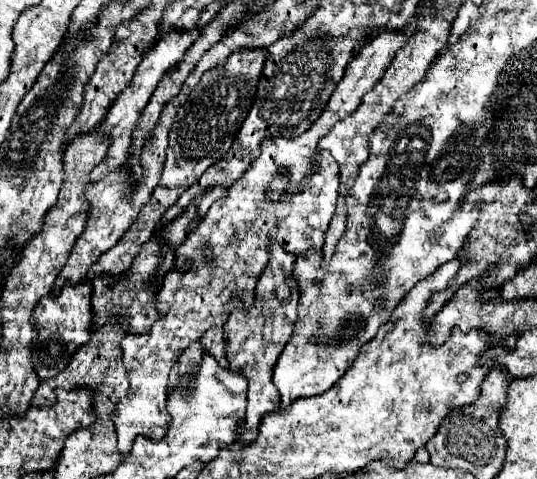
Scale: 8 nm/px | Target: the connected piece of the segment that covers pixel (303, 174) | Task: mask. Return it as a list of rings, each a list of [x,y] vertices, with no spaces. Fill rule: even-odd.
[[[416,16],[412,18],[410,26],[402,32],[380,32],[374,36],[362,52],[348,64],[348,70],[340,84],[336,86],[326,110],[320,118],[312,124],[310,130],[296,138],[278,136],[262,142],[260,156],[248,166],[244,176],[236,180],[224,198],[216,200],[206,218],[188,234],[176,254],[182,258],[190,258],[192,268],[188,274],[166,274],[164,284],[160,288],[160,296],[156,300],[156,310],[160,320],[148,334],[140,336],[126,336],[122,342],[122,364],[126,366],[130,388],[118,400],[116,412],[112,414],[112,422],[118,434],[118,452],[128,456],[128,446],[134,442],[136,436],[146,436],[150,440],[160,440],[166,434],[166,426],[170,422],[167,410],[168,378],[172,364],[178,356],[202,334],[214,326],[224,326],[232,310],[252,306],[254,304],[254,288],[268,264],[268,254],[272,242],[284,244],[284,250],[294,256],[306,256],[312,248],[320,250],[324,244],[328,222],[336,210],[338,200],[338,164],[328,162],[328,154],[320,154],[320,170],[310,174],[314,164],[318,142],[324,138],[332,126],[346,116],[350,116],[358,106],[362,96],[374,88],[374,84],[382,78],[384,70],[390,66],[398,48],[402,48],[412,30],[416,26]],[[278,168],[286,168],[290,174],[290,186],[286,194],[278,202],[266,200],[266,188],[272,178],[278,176]],[[298,182],[308,182],[304,192],[294,192]],[[208,242],[214,248],[216,260],[210,264],[202,256],[202,244]]]

